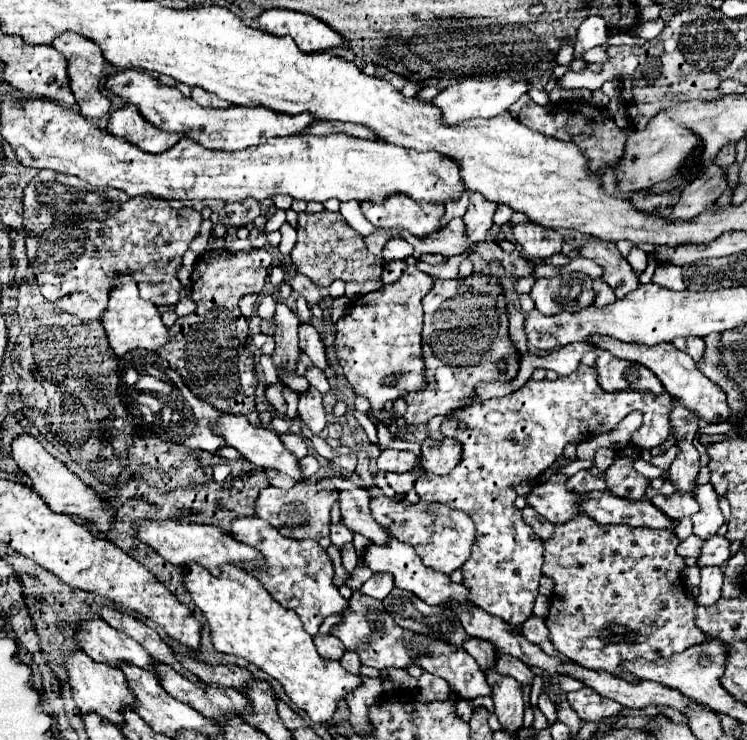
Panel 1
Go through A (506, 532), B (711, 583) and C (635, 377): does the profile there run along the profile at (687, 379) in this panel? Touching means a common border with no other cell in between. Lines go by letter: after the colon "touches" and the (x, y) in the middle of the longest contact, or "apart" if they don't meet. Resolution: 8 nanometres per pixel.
A: touches (669, 394)
B: apart
C: touches (639, 363)

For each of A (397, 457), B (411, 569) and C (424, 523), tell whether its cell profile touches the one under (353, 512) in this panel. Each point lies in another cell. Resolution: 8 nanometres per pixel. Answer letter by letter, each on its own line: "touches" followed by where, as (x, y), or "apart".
A: apart
B: touches (380, 544)
C: touches (375, 518)

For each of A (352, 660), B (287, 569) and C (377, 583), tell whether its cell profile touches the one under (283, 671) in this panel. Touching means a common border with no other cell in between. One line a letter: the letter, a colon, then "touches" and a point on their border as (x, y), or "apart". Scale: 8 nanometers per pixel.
A: touches (346, 669)
B: touches (281, 604)
C: apart

